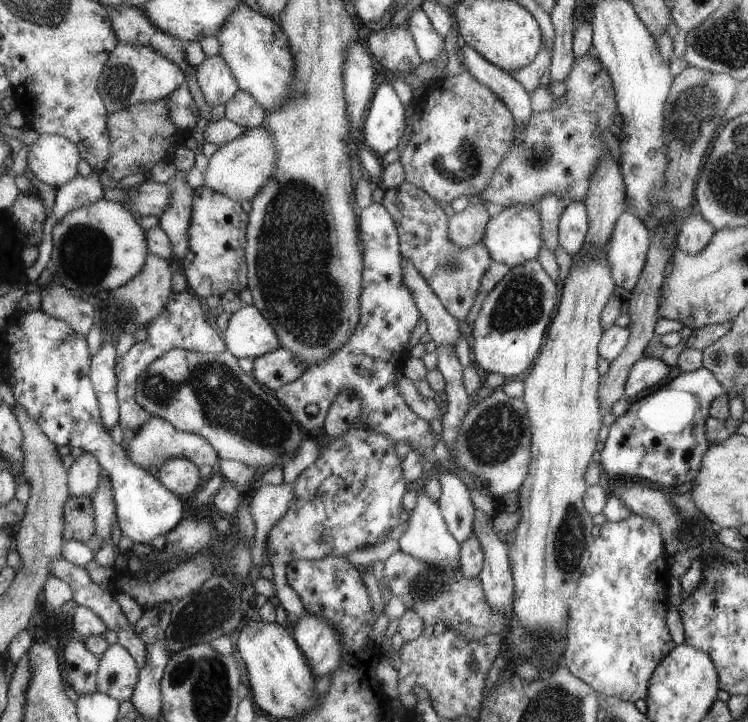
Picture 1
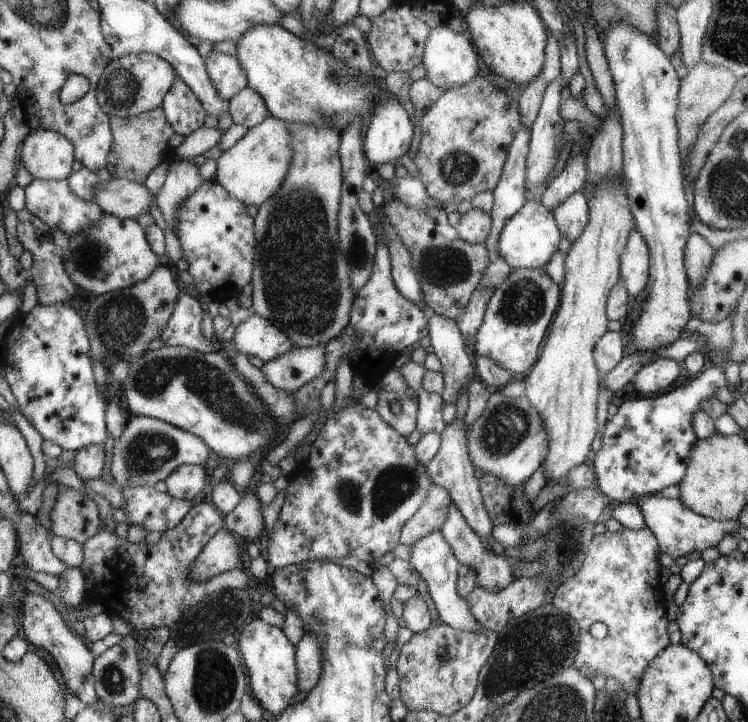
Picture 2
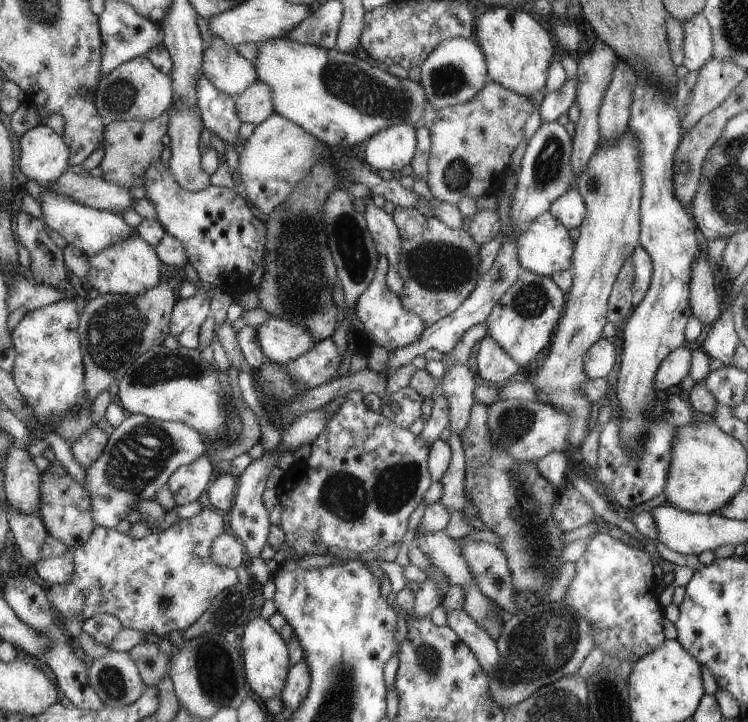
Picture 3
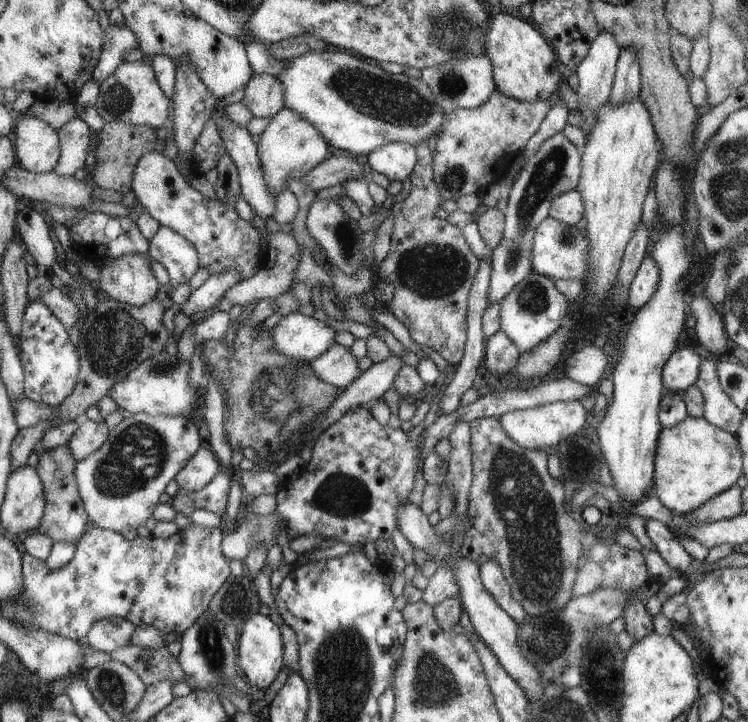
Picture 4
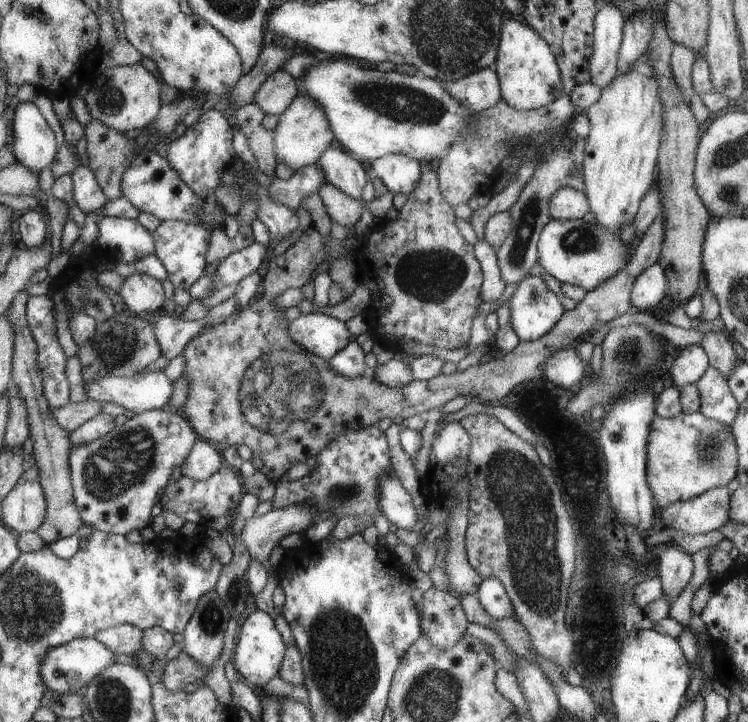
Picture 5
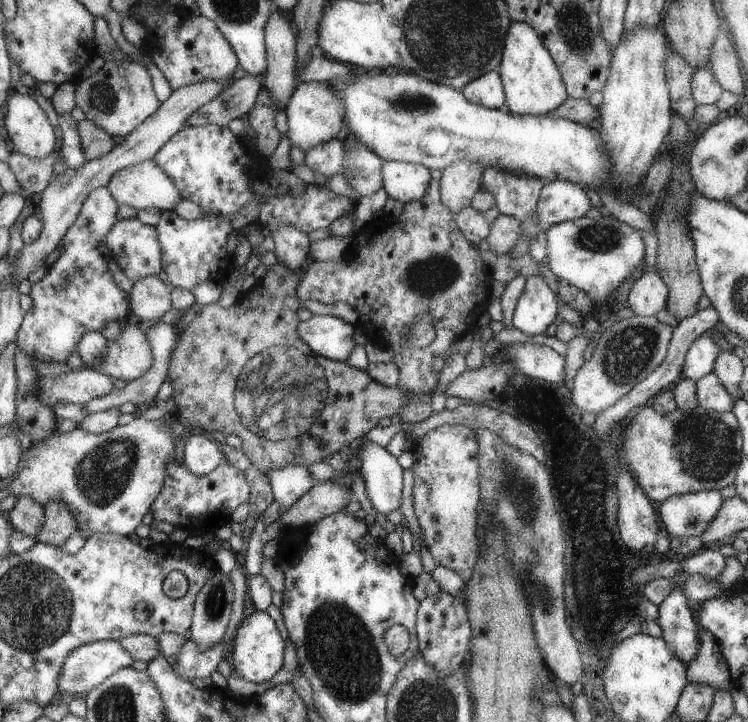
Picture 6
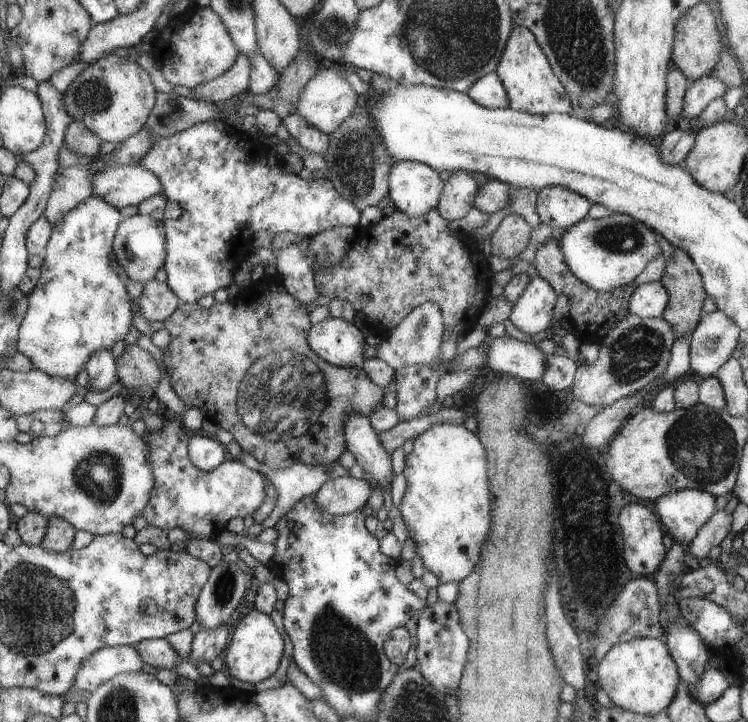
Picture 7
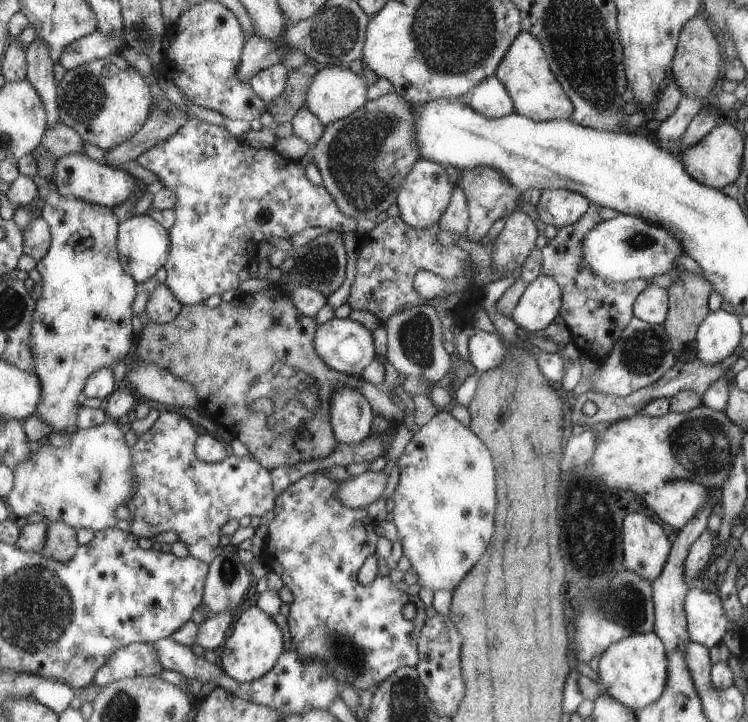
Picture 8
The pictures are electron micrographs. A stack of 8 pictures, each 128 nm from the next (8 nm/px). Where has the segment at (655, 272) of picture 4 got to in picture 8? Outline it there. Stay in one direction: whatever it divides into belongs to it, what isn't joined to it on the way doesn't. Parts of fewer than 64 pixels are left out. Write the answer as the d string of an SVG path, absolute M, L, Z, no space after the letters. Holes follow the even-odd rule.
M654 283L643 288L638 299L634 301L634 317L648 324L662 324L668 311L669 294Z

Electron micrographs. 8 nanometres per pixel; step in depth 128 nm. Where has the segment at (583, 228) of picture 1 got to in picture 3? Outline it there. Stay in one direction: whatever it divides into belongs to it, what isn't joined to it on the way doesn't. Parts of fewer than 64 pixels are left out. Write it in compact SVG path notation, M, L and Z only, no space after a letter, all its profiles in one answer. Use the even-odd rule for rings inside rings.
M568 189L562 196L551 202L548 212L564 228L574 229L585 217L583 198L575 189Z

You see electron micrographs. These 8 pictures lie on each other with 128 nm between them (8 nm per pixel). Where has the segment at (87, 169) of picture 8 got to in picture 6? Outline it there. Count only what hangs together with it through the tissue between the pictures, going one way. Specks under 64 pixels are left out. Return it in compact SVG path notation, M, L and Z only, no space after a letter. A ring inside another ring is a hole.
M147 159L115 171L104 187L114 197L118 207L125 205L137 210L149 207L158 208L160 212L172 210L183 199L178 188L175 188L174 181L167 176L166 172L163 172L162 168L159 168L158 164L154 163L153 159Z

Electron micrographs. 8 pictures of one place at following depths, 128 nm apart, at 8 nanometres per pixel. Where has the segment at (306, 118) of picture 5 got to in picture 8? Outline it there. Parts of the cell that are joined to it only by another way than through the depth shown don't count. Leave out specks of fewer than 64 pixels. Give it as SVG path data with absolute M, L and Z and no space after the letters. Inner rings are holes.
M321 66L309 83L305 95L305 106L322 122L323 126L345 118L368 100L368 86L363 75L354 74L347 66Z

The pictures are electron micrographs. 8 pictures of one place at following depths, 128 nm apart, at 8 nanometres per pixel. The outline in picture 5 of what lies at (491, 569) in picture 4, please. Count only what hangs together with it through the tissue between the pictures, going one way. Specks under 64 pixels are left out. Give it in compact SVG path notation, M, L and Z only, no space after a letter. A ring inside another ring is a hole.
M495 577L483 578L478 586L477 594L481 606L489 616L497 619L512 617L517 620L503 585Z

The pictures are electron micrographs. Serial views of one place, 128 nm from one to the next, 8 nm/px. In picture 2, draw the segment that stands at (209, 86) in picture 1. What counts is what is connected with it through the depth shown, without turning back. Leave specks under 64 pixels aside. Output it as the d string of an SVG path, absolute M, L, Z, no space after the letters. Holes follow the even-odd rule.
M210 51L204 56L204 65L220 99L228 101L246 87L246 72L235 55Z

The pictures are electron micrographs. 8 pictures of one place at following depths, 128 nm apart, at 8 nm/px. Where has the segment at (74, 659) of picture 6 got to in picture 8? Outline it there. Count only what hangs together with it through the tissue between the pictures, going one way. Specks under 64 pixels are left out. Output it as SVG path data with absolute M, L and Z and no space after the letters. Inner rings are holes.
M132 643L119 647L107 656L106 663L95 672L91 682L103 687L110 682L135 676L157 676L162 668L155 650L147 644Z

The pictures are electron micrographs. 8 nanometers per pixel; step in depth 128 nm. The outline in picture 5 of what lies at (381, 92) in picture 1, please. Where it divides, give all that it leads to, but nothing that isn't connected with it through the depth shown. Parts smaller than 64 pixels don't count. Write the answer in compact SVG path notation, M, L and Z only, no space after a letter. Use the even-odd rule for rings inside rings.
M399 153L372 160L370 172L371 176L380 178L393 195L397 192L409 195L421 176L419 161Z

